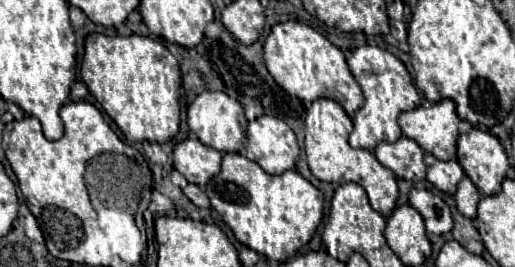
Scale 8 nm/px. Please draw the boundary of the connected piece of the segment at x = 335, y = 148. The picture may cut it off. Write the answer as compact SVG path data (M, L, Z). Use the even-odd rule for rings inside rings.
M317 99L313 101L311 109L307 111L305 119L305 153L307 153L307 165L311 173L325 183L357 183L367 191L371 207L381 213L383 217L389 217L397 203L397 179L395 175L383 167L371 151L365 149L351 149L347 143L349 133L353 131L353 123L349 115L339 107L339 103L331 99Z

